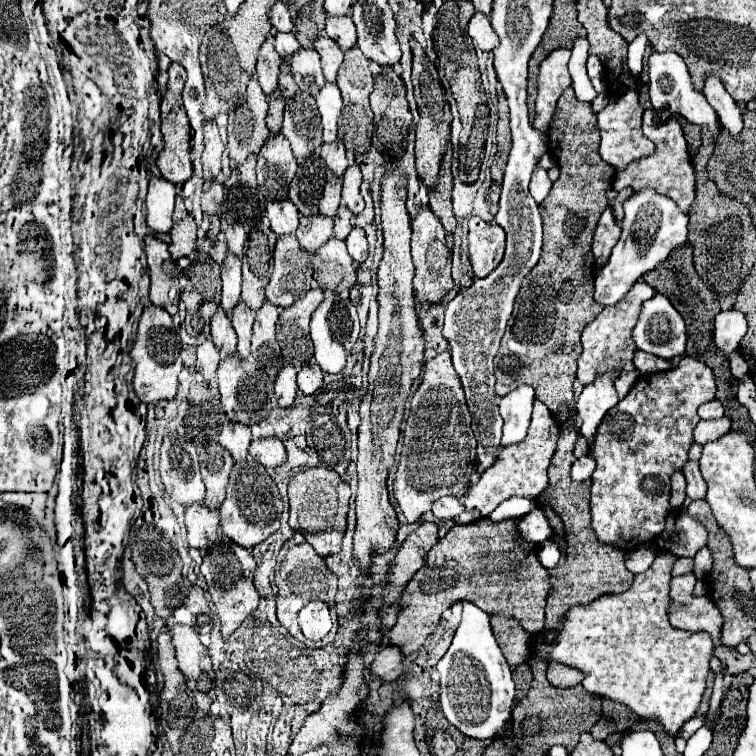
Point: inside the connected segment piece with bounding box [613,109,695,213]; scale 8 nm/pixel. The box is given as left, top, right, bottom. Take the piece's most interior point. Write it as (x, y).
(669, 171)

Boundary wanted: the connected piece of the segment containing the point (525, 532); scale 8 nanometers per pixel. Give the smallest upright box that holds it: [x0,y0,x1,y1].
[517,509,551,545]

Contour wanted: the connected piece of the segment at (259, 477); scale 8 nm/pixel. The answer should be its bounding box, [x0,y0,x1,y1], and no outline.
[219,457,283,549]

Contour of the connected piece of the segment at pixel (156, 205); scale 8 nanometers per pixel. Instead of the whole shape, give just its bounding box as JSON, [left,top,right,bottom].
[147,177,177,233]

